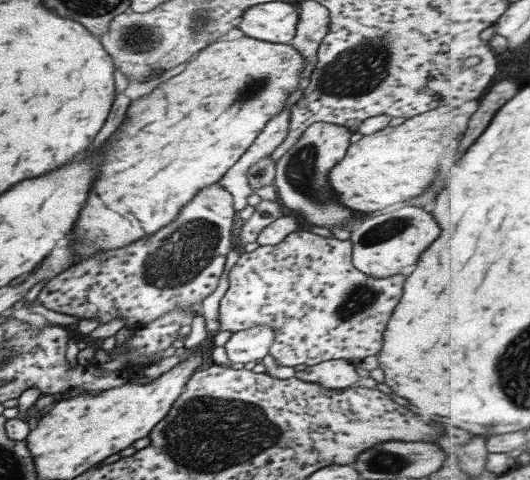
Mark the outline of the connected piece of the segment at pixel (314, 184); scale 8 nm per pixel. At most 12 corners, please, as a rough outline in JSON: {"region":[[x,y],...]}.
{"region":[[311,123],[274,165],[276,199],[340,241],[357,213],[341,207],[328,170],[346,126]]}

